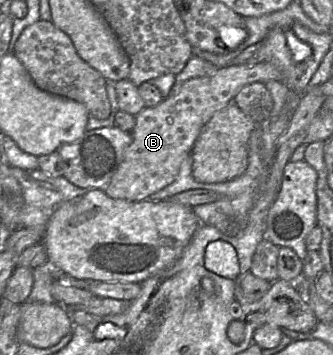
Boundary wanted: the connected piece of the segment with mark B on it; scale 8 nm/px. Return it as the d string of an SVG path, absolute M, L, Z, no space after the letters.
M270 61L254 66L229 65L218 68L213 75L191 78L183 83L177 94L170 94L155 107L145 107L135 115L132 143L124 150L122 161L105 188L105 193L114 199L145 201L171 184L182 161L191 153L202 128L211 117L232 103L246 85L270 80L283 82L281 71Z

